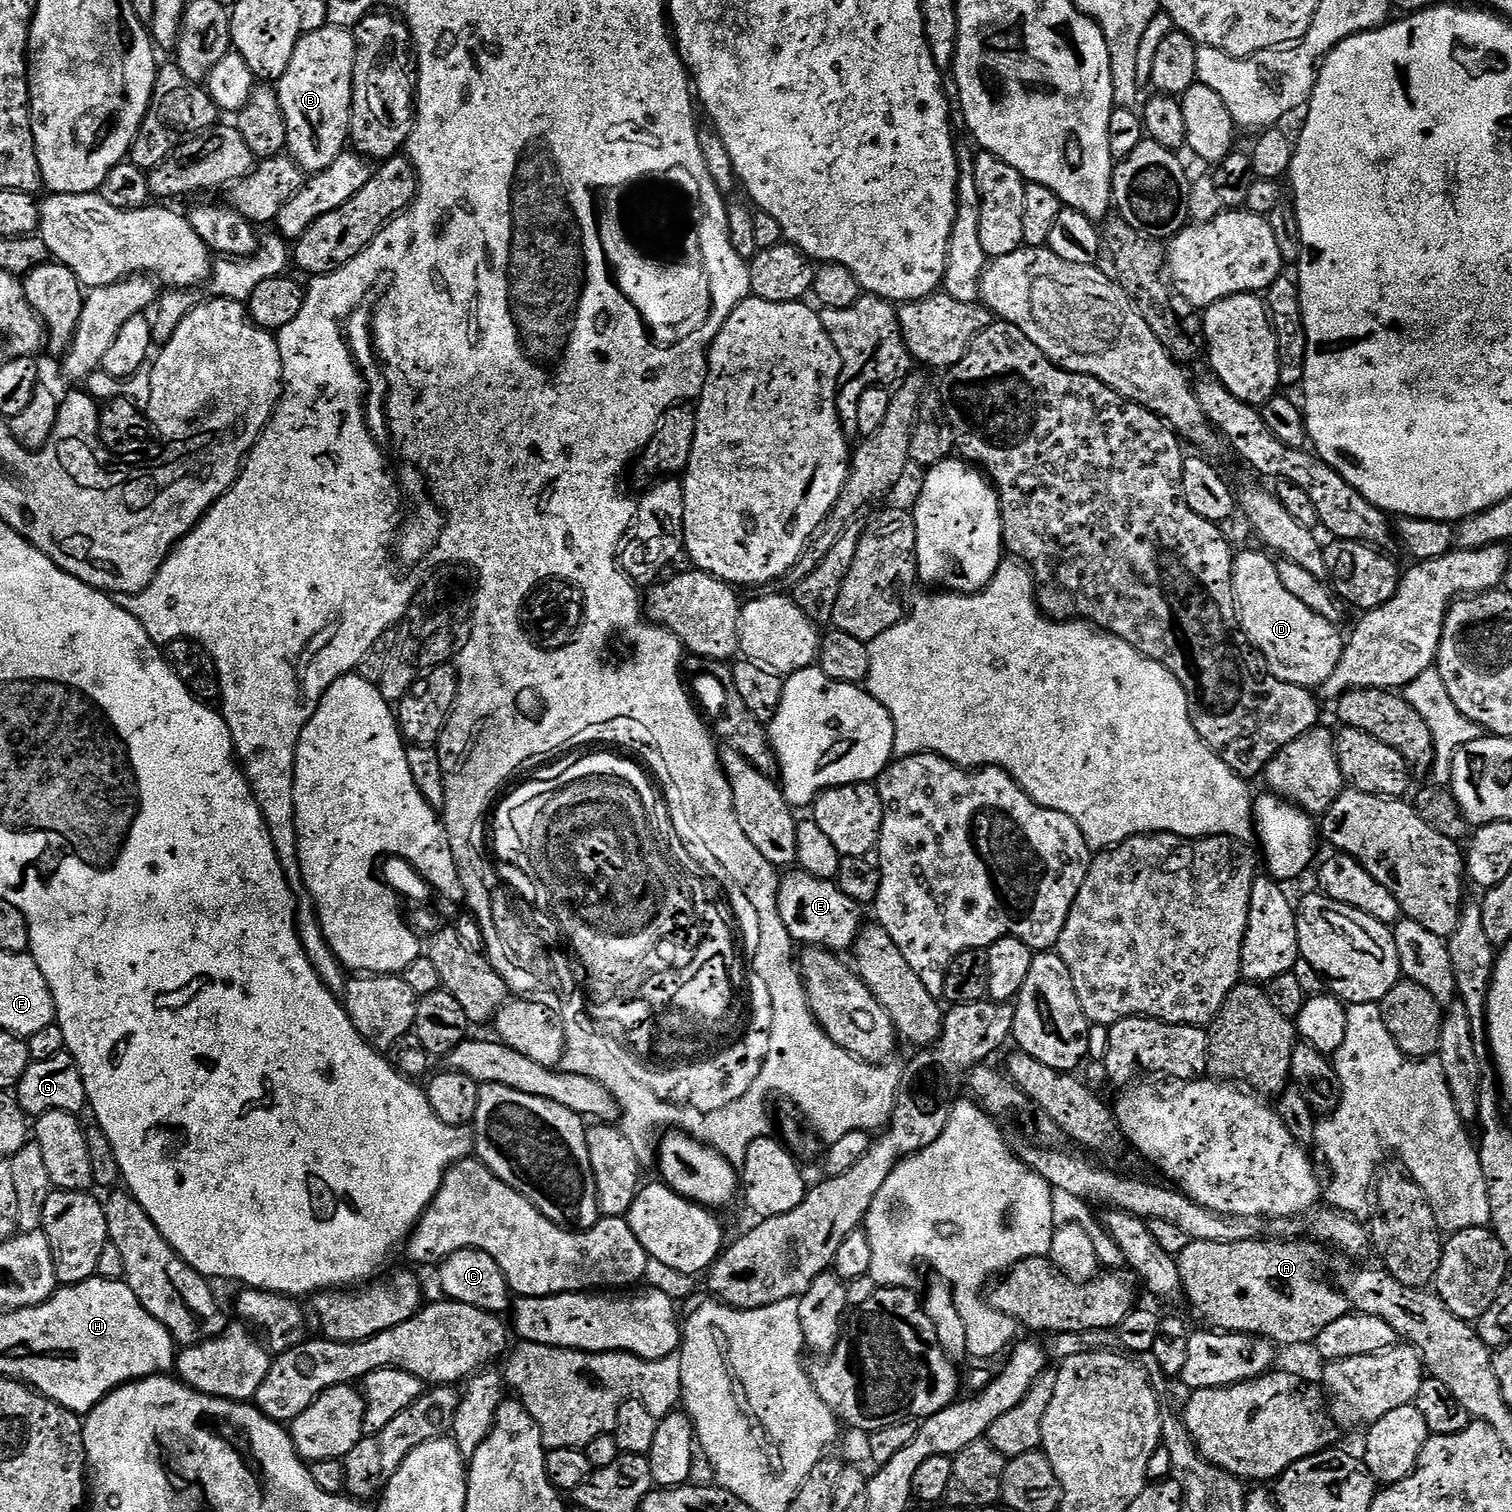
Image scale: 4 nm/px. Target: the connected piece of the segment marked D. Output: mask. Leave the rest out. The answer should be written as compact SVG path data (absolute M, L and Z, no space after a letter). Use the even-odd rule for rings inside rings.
M1260 552L1239 553L1234 562L1232 585L1240 626L1252 647L1264 657L1268 671L1279 680L1294 686L1319 689L1326 678L1334 674L1334 666L1338 666L1344 653L1345 637L1340 637L1341 629L1337 625L1314 614L1310 606L1294 598L1278 578L1277 561Z

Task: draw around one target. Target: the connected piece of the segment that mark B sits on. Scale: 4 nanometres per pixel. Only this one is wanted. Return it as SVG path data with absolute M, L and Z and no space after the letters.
M325 26L305 32L298 46L294 46L294 58L290 58L286 74L278 81L276 93L286 118L286 152L305 173L326 170L338 154L346 151L355 57L356 37L349 29Z

